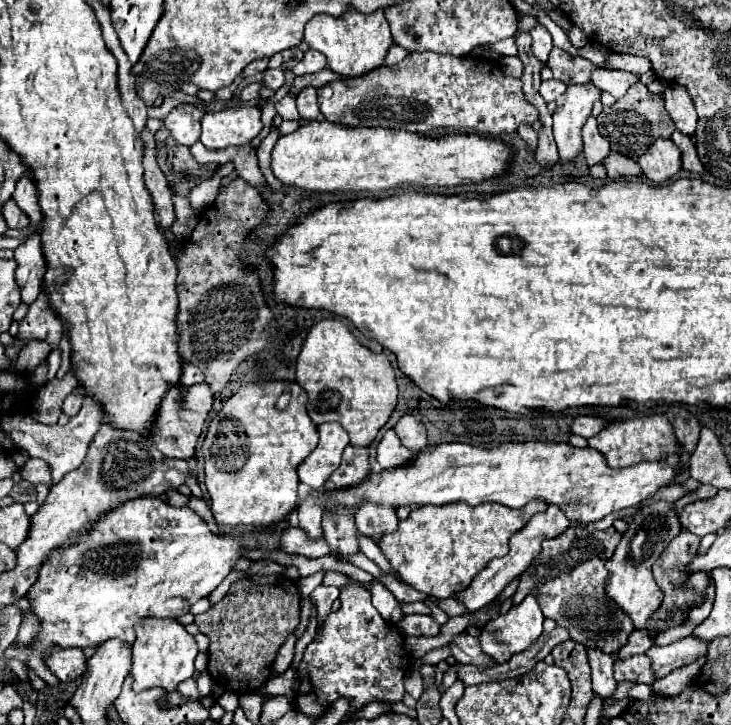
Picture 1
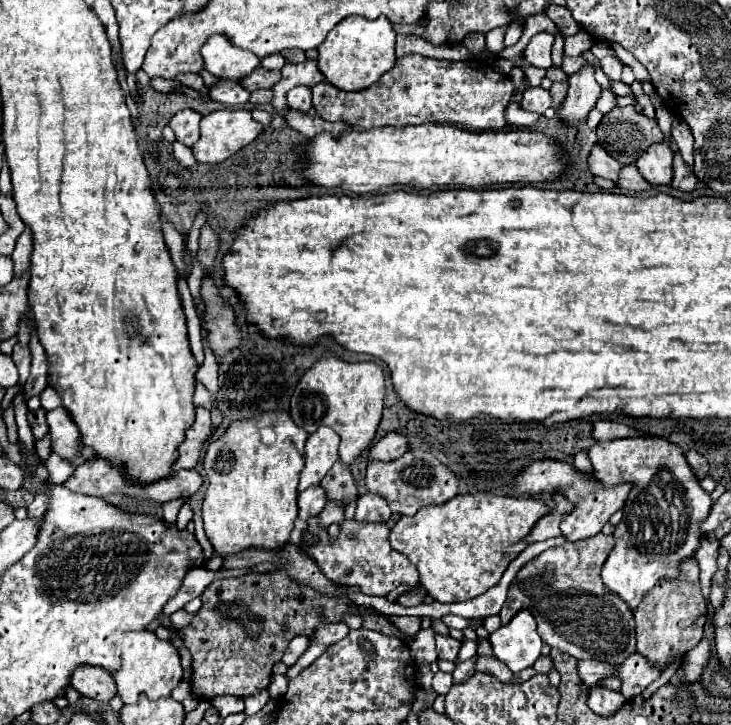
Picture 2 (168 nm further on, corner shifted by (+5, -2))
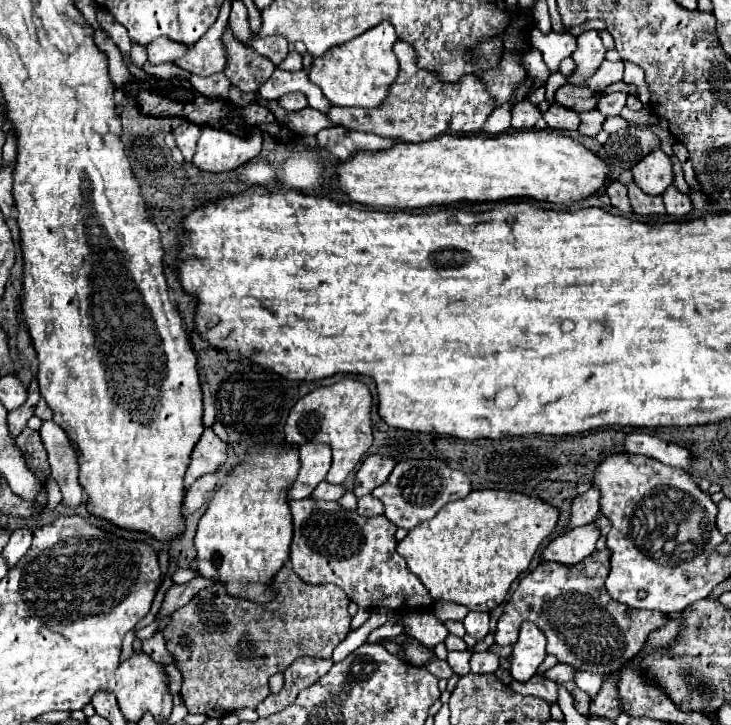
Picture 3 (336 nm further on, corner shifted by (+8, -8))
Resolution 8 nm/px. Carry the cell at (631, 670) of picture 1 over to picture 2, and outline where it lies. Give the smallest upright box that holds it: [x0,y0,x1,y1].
[577,660,615,688]

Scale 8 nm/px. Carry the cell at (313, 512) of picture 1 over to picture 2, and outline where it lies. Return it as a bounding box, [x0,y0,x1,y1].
[299,486,327,522]

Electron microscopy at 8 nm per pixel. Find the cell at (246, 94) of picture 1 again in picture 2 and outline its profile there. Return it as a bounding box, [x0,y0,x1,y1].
[209,78,249,104]

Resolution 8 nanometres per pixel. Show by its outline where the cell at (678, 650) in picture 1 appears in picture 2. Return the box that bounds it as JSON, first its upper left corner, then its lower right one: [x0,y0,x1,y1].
[615,654,659,700]

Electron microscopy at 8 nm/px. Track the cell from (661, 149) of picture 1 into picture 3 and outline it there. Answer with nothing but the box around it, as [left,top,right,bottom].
[632,150,674,194]

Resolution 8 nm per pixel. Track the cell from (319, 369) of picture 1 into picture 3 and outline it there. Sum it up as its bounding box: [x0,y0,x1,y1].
[284,378,372,484]

